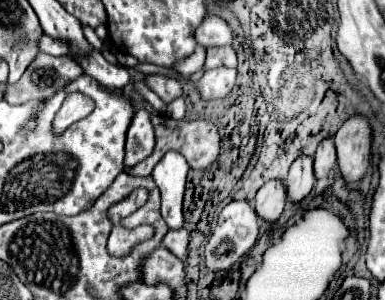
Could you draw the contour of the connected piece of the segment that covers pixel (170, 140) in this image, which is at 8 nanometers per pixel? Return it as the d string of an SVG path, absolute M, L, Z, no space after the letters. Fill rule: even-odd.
M145 105L145 109L149 111L149 117L155 117L153 123L155 123L155 151L141 163L137 163L135 167L131 167L129 173L133 175L151 175L153 167L163 159L163 155L167 151L179 151L191 169L207 169L211 163L217 161L219 157L219 151L221 151L221 135L217 131L217 127L209 121L173 121L171 117L167 115L157 115L157 111L149 105Z

